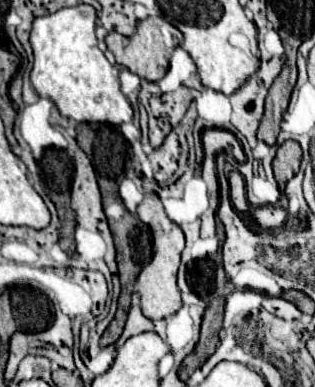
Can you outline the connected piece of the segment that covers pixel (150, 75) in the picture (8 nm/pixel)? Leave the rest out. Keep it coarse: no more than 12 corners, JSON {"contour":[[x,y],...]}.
{"contour":[[152,18],[132,36],[110,32],[120,66],[156,82],[168,70],[166,44]]}

